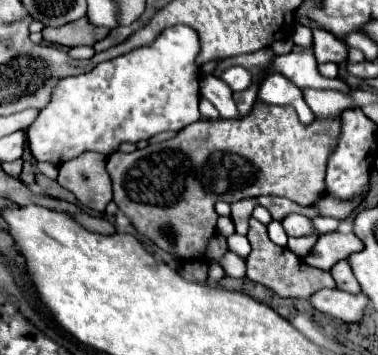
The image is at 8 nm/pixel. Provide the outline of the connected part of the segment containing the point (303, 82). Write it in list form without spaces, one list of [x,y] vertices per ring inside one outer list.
[[[297,24],[293,42],[301,46],[299,52],[289,52],[283,56],[275,56],[273,66],[267,72],[279,72],[293,80],[299,88],[331,88],[339,92],[351,92],[351,88],[343,80],[323,78],[317,70],[317,60],[313,56],[313,36],[307,26]]]

